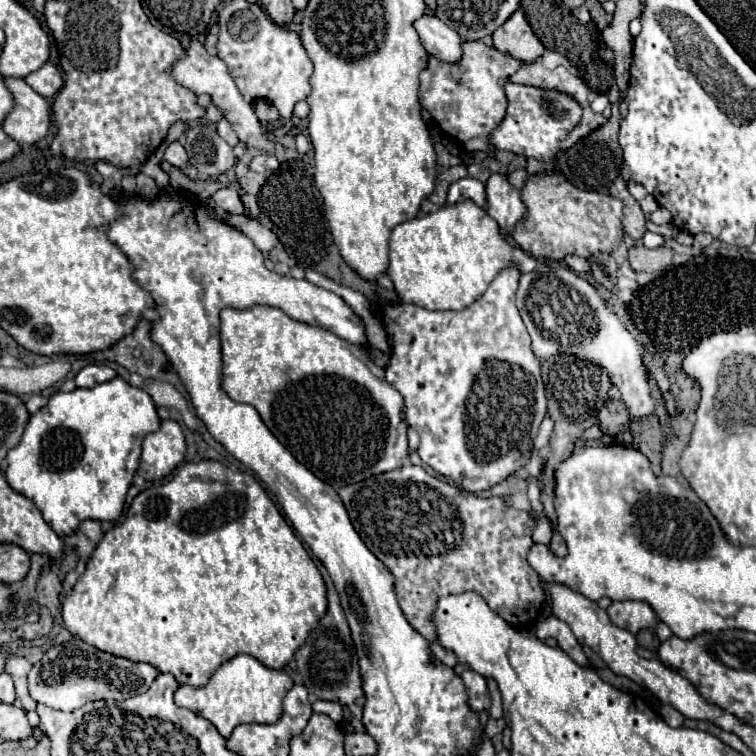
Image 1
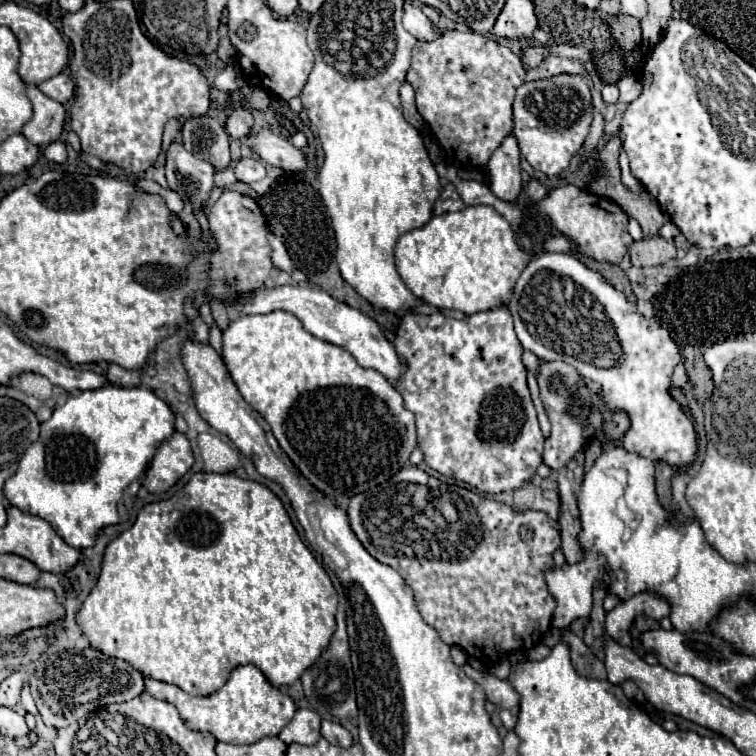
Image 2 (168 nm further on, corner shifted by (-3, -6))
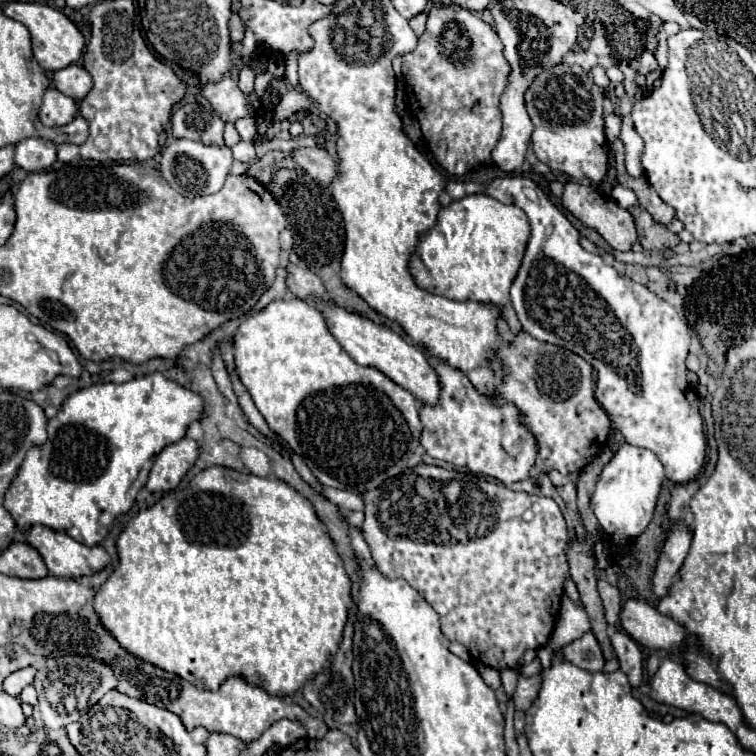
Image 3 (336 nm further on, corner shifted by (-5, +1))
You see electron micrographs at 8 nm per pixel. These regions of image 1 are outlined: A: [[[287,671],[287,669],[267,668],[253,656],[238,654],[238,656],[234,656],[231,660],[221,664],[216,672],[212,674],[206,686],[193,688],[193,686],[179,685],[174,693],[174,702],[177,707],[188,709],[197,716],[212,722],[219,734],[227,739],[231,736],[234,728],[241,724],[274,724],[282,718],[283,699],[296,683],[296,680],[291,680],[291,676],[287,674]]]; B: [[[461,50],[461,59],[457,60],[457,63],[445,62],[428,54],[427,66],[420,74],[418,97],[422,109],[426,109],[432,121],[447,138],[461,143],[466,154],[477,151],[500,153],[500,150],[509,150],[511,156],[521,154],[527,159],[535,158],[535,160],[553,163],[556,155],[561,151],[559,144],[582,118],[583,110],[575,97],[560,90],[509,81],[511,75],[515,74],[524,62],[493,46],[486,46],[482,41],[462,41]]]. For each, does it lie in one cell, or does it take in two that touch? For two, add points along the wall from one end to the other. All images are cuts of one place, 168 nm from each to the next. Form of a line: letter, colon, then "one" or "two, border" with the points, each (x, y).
A: one
B: two, border (508, 80), (503, 86), (507, 101), (505, 115), (490, 136), (491, 144), (497, 151)

